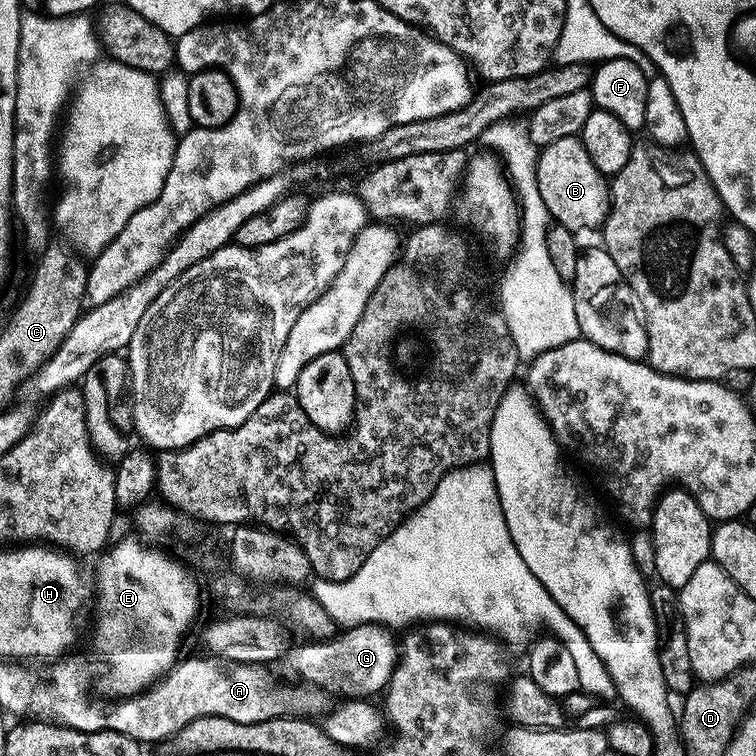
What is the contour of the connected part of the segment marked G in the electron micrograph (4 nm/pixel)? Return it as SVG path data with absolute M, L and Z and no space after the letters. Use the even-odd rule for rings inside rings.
M359 624L341 631L331 640L307 642L301 648L293 647L290 660L296 663L297 670L308 679L305 681L324 680L333 672L360 690L381 693L387 689L398 661L398 640L391 635L395 636L385 625Z

